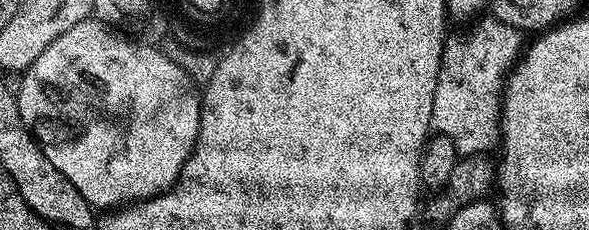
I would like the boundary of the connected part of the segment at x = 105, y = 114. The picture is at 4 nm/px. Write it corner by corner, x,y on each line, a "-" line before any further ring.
89,19
70,27
66,35
58,35
58,39
54,39
54,43
50,43
50,47
46,47
46,51
42,51
38,59
34,59
31,67
25,69
19,78
20,89
18,85
16,102
24,125
32,132
33,139
42,147
46,159
50,159
50,163
54,163
54,167
58,167
58,171
62,171
62,175
66,175
66,179
70,179
70,183
78,187
78,195
82,195
82,199
86,199
86,203
92,206
93,210
116,211
121,207
132,207
137,203
149,202
153,198
160,197
161,194
168,193
175,185
180,172
192,155
192,149
200,134
202,93
198,85
196,89
191,75
178,62
171,61
166,54
159,53
148,45
135,45
134,42
111,33
102,22
96,20

